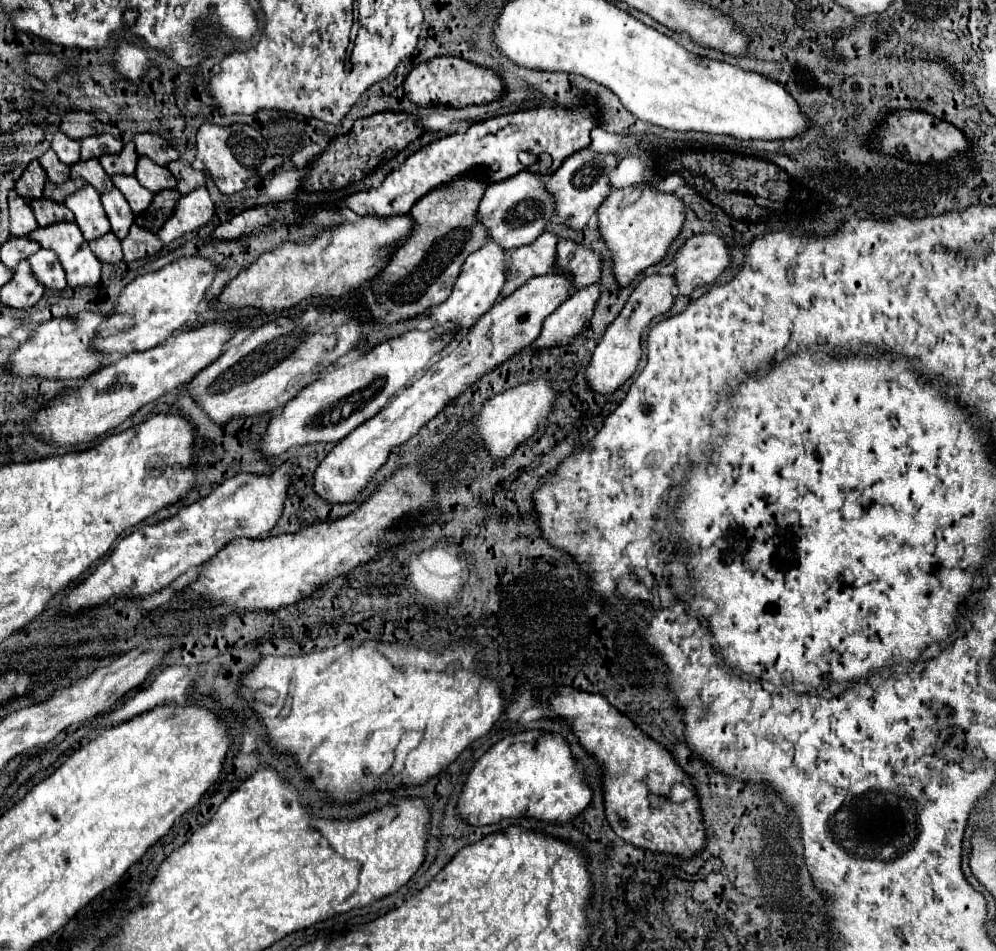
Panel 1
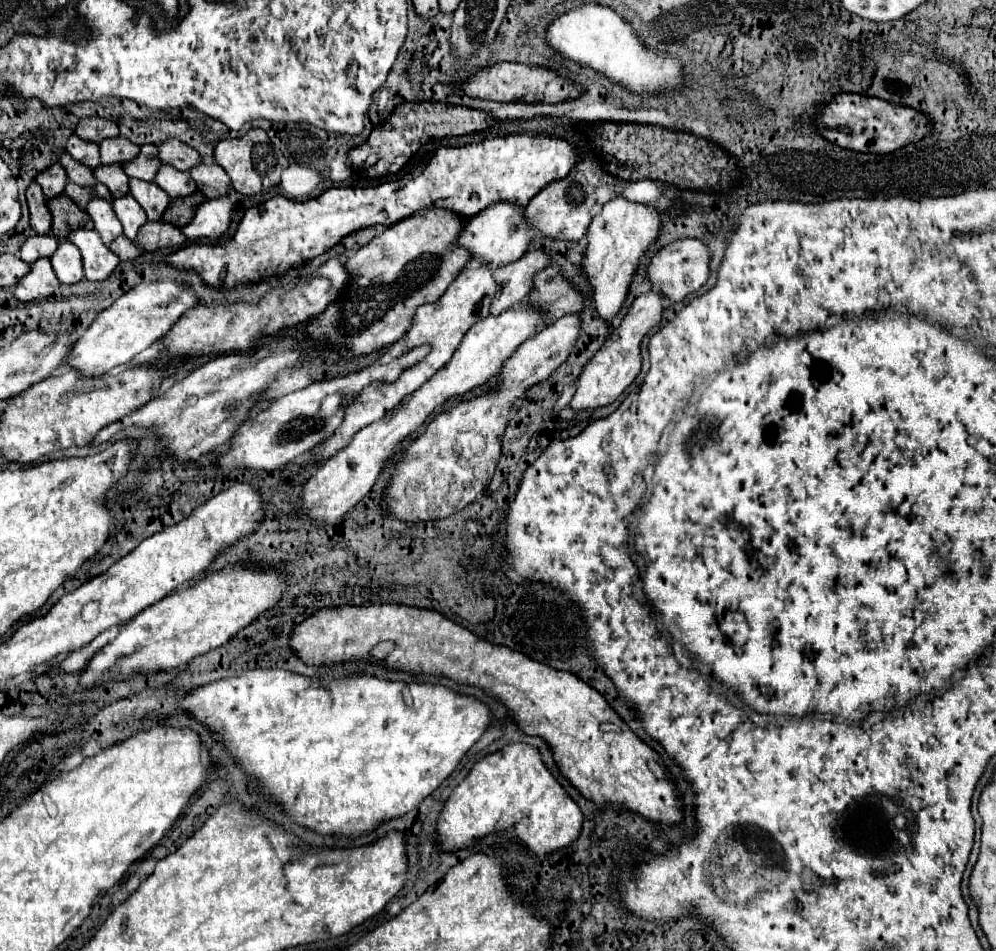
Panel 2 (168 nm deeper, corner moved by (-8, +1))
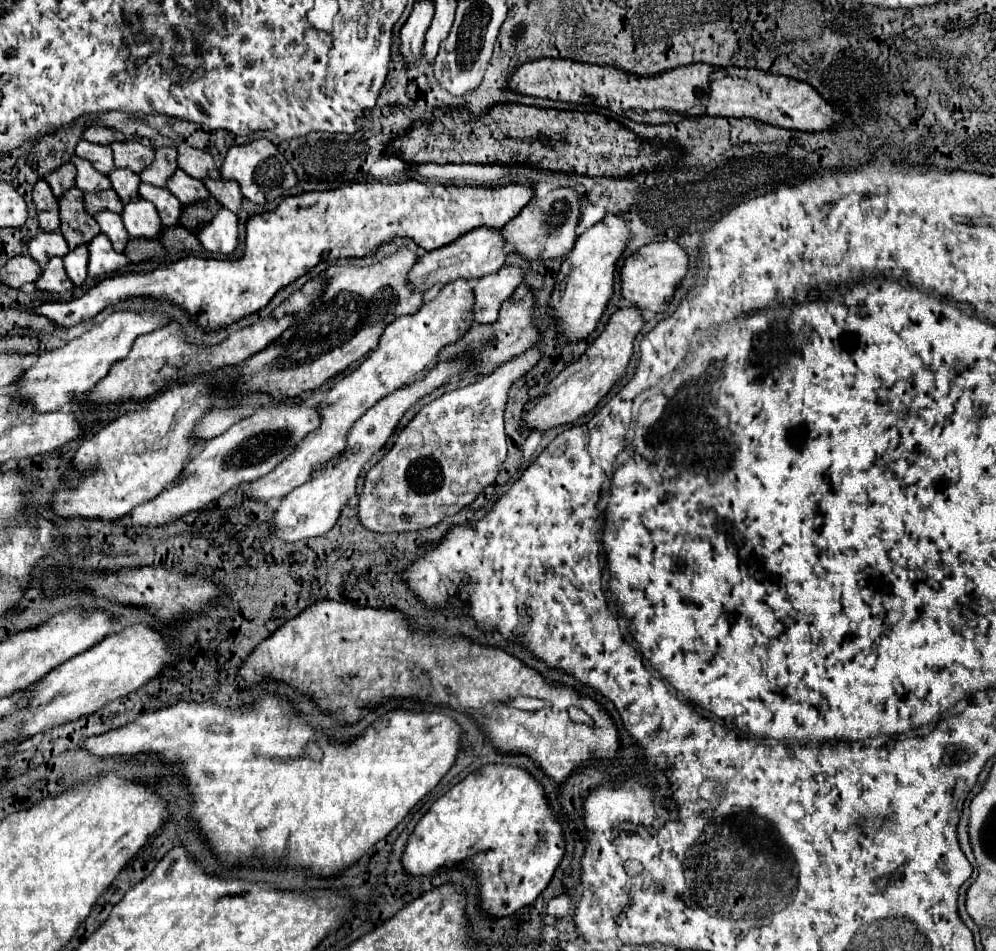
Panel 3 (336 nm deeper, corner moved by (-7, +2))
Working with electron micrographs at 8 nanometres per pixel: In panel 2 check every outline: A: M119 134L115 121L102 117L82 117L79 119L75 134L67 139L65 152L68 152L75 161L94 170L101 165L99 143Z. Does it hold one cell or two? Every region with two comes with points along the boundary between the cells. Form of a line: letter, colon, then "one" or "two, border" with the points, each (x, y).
A: two, border (74, 134), (86, 140), (98, 144)

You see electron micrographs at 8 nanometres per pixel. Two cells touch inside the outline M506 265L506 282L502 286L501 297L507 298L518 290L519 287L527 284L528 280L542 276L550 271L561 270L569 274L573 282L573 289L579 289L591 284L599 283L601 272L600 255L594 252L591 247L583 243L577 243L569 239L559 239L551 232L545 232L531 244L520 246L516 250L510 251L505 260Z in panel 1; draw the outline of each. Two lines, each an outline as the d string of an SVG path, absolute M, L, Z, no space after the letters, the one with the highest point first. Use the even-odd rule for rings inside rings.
M545 232L531 244L510 251L505 260L506 282L502 286L501 297L507 298L527 284L528 280L553 271L556 258L556 245L559 238Z
M559 239L554 268L570 275L574 290L599 283L601 277L600 255L584 243L569 239Z

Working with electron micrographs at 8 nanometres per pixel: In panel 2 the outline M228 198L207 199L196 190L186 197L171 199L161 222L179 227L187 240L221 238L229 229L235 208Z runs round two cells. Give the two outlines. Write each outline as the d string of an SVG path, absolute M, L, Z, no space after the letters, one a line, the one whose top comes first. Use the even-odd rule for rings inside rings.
M198 190L191 195L186 195L186 197L171 199L161 217L161 222L182 228L193 220L195 209L205 199L207 199L206 196Z
M227 196L215 199L205 199L195 209L195 215L180 232L187 240L194 241L201 238L221 238L229 229L234 212L234 206Z

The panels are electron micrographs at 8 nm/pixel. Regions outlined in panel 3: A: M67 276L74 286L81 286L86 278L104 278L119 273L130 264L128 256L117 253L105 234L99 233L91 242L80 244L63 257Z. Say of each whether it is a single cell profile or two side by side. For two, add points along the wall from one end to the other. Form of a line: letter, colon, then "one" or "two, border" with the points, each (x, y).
A: two, border (87, 244), (88, 260), (88, 275)

